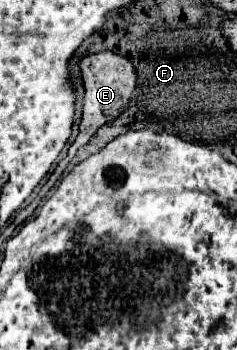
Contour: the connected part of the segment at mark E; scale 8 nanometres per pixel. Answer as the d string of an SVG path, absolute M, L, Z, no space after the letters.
M114 52L90 54L90 56L84 56L80 60L78 68L80 68L80 76L84 80L84 100L82 100L82 120L80 120L79 124L79 134L68 149L67 155L58 162L47 182L42 187L40 194L43 193L45 195L56 184L63 171L76 155L77 150L89 142L90 136L94 132L102 124L114 120L130 104L130 92L132 92L132 88L136 84L136 72L134 72L134 66L132 66L132 62L128 58L118 56Z

